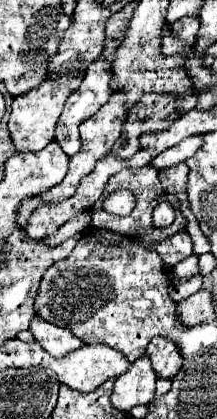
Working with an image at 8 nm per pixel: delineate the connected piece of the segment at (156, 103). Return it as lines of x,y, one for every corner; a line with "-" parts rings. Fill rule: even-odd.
144,95
132,107
126,115
126,121
122,125
122,135
114,143
112,153
116,157
128,159
134,155
134,151
140,149
138,137
142,133
150,131
162,131
168,129
174,119
184,115
188,109
196,107
196,95
186,95
186,97
172,97
172,95

